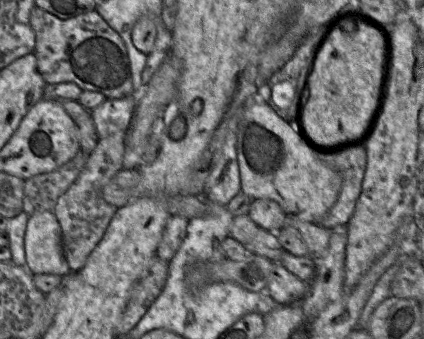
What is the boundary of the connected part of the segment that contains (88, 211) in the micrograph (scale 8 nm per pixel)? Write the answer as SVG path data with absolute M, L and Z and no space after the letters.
M117 132L98 140L96 148L89 154L79 177L59 197L53 209L61 228L62 248L71 272L76 272L83 268L88 256L102 239L117 211L117 207L109 204L103 198L102 190L117 172L123 169L125 134L124 132Z

